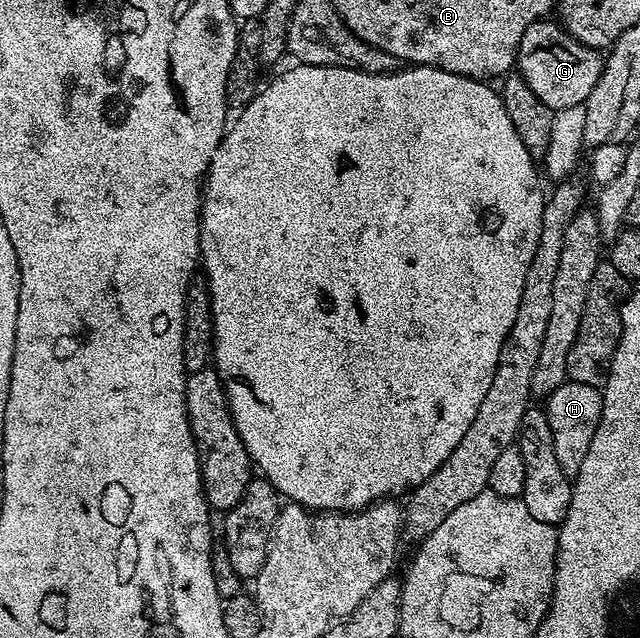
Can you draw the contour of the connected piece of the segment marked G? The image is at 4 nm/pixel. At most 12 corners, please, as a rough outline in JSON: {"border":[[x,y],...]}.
{"border":[[556,20],[530,24],[520,77],[553,112],[584,105],[605,55]]}

